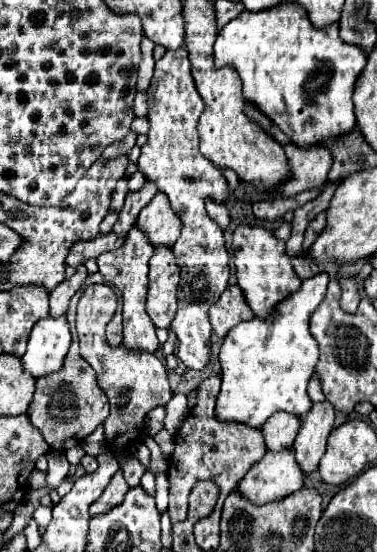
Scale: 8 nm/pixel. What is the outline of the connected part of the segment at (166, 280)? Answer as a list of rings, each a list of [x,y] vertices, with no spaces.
[[[157,247],[149,261],[147,315],[155,327],[169,327],[177,311],[179,271],[169,247]]]

